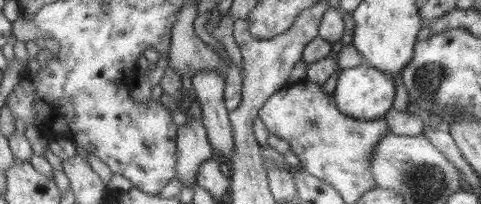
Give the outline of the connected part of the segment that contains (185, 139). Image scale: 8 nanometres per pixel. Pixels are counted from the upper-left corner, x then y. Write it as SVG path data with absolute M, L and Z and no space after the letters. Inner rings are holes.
M188 117L188 121L182 127L177 130L178 134L176 137L176 150L175 150L175 179L180 183L181 186L184 185L194 185L195 178L198 177L199 166L207 161L213 155L213 149L210 143L207 141L207 132L202 126L200 120Z

